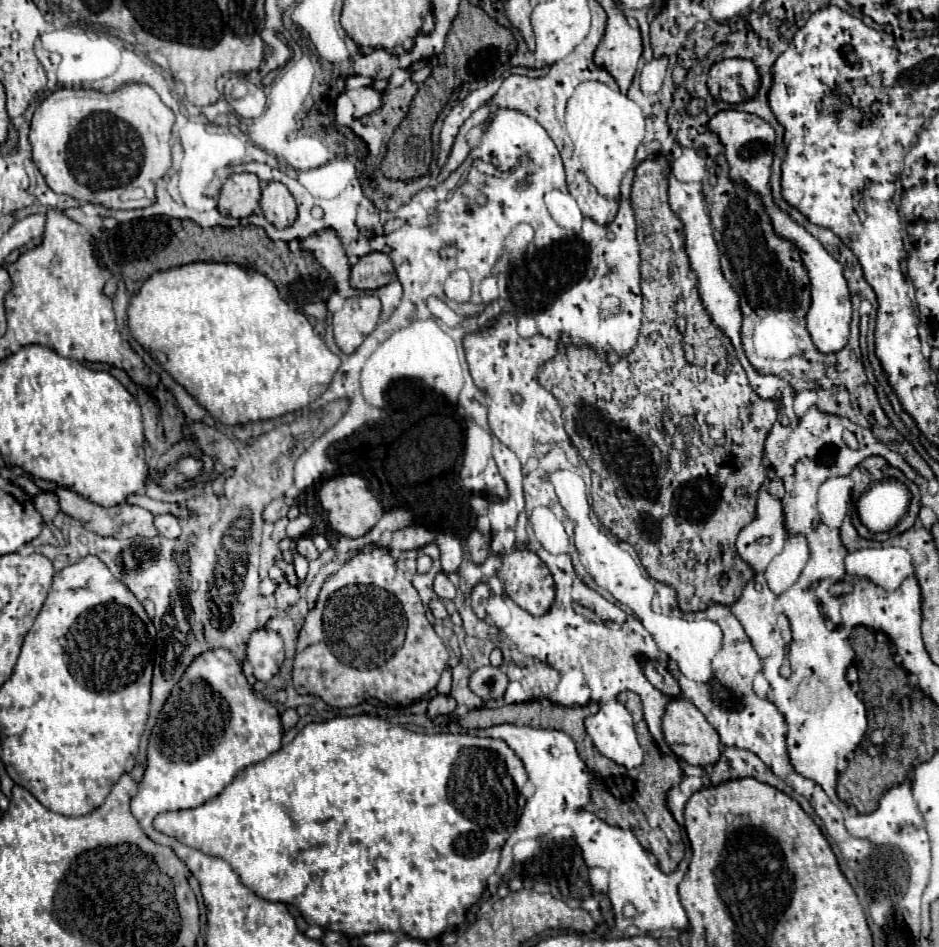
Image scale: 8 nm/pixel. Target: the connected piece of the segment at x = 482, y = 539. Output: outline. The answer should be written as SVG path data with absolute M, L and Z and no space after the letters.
M474 529L468 539L466 539L466 549L470 553L470 559L474 563L484 563L488 557L488 549L490 549L490 541L492 541L492 533L484 535L478 529Z

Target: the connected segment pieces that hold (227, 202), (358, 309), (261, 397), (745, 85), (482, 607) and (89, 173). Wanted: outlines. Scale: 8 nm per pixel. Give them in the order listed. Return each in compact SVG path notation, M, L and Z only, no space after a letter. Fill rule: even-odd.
M254 173L230 175L218 197L218 211L228 217L248 217L258 209L260 181Z
M374 295L350 297L344 301L344 307L334 313L334 321L332 321L334 337L336 337L336 343L342 349L342 353L352 353L376 329L378 321L380 321L380 309L382 309L382 303Z
M188 263L180 267L172 267L166 271L156 271L144 285L142 289L132 297L130 307L128 307L128 327L132 337L154 357L162 363L162 367L182 385L186 391L218 421L226 425L236 425L236 423L246 423L246 421L258 421L258 419L274 419L280 417L288 411L296 411L318 399L330 385L336 369L340 367L338 355L334 355L326 343L322 347L322 337L314 331L310 325L308 317L290 309L286 301L280 299L276 285L262 273L252 271L252 269L242 269L240 265L230 265L230 263Z
M724 59L710 69L708 77L710 93L734 105L754 99L760 83L758 67L746 59Z
M478 583L472 589L472 609L474 613L484 619L486 617L486 605L488 605L488 597L490 597L490 589L486 583Z
M126 83L112 93L102 93L96 89L58 89L34 111L30 125L30 145L34 151L34 163L54 193L70 195L82 203L98 203L108 209L142 209L156 201L154 183L170 169L172 125L172 109L162 103L150 85L144 83ZM132 189L142 189L144 195L140 199L124 199L124 195Z

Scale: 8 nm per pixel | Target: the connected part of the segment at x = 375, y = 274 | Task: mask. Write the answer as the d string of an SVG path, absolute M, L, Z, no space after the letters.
M368 253L352 267L350 285L356 289L378 289L394 277L394 263L386 253Z

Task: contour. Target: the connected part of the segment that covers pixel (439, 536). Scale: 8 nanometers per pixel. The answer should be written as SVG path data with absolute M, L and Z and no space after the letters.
M436 533L436 545L440 549L440 561L444 571L456 571L462 561L460 541L452 533Z

